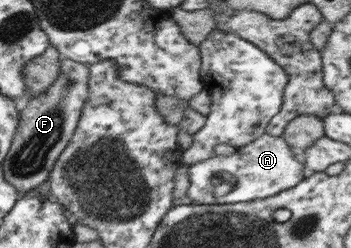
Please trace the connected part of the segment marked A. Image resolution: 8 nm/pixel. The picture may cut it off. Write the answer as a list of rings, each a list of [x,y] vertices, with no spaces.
[[[263,133],[253,142],[235,149],[230,156],[212,156],[188,165],[188,186],[186,189],[186,201],[194,205],[232,205],[240,202],[254,201],[268,198],[278,194],[281,190],[289,189],[298,184],[304,178],[303,163],[299,152],[290,147],[281,137],[272,137]]]

